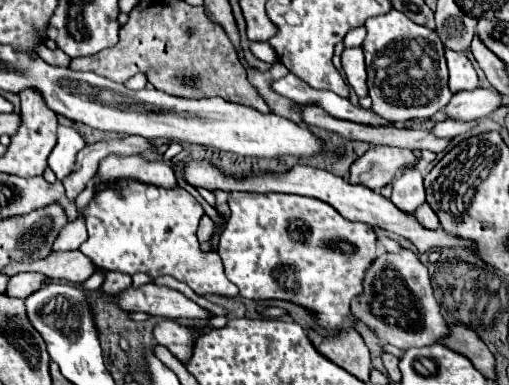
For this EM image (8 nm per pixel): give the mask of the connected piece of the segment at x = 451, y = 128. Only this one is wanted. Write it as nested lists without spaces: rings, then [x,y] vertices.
[[[449,119],[449,121],[441,121],[441,123],[437,123],[435,125],[435,129],[433,129],[433,133],[437,135],[437,137],[457,137],[457,135],[461,135],[461,133],[465,133],[465,131],[469,131],[469,129],[473,129],[477,125],[477,121],[471,121],[471,123],[461,123],[461,121],[453,121],[453,119]]]

